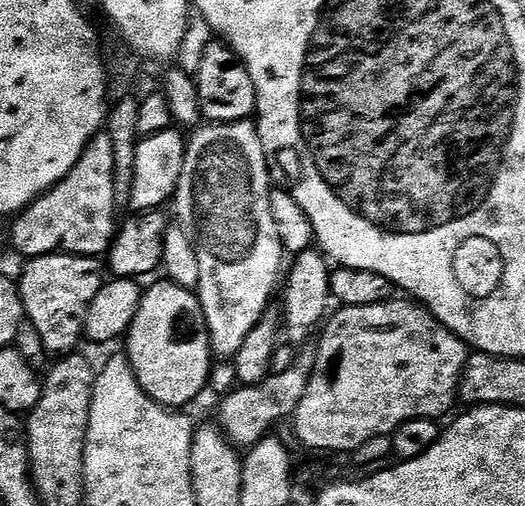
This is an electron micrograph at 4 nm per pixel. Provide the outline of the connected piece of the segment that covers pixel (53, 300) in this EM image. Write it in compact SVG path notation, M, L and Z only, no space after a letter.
M48 253L27 262L24 274L18 277L24 316L42 335L49 355L67 355L84 337L86 311L94 303L94 295L106 284L105 266L100 257L81 257L78 253Z

